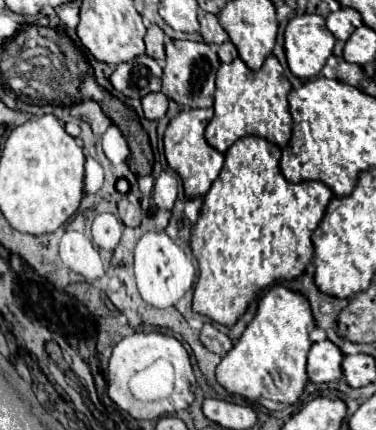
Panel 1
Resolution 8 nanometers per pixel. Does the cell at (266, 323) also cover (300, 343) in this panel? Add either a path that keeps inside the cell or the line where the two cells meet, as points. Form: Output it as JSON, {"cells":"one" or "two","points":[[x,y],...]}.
{"cells":"one","points":[[280,342]]}

